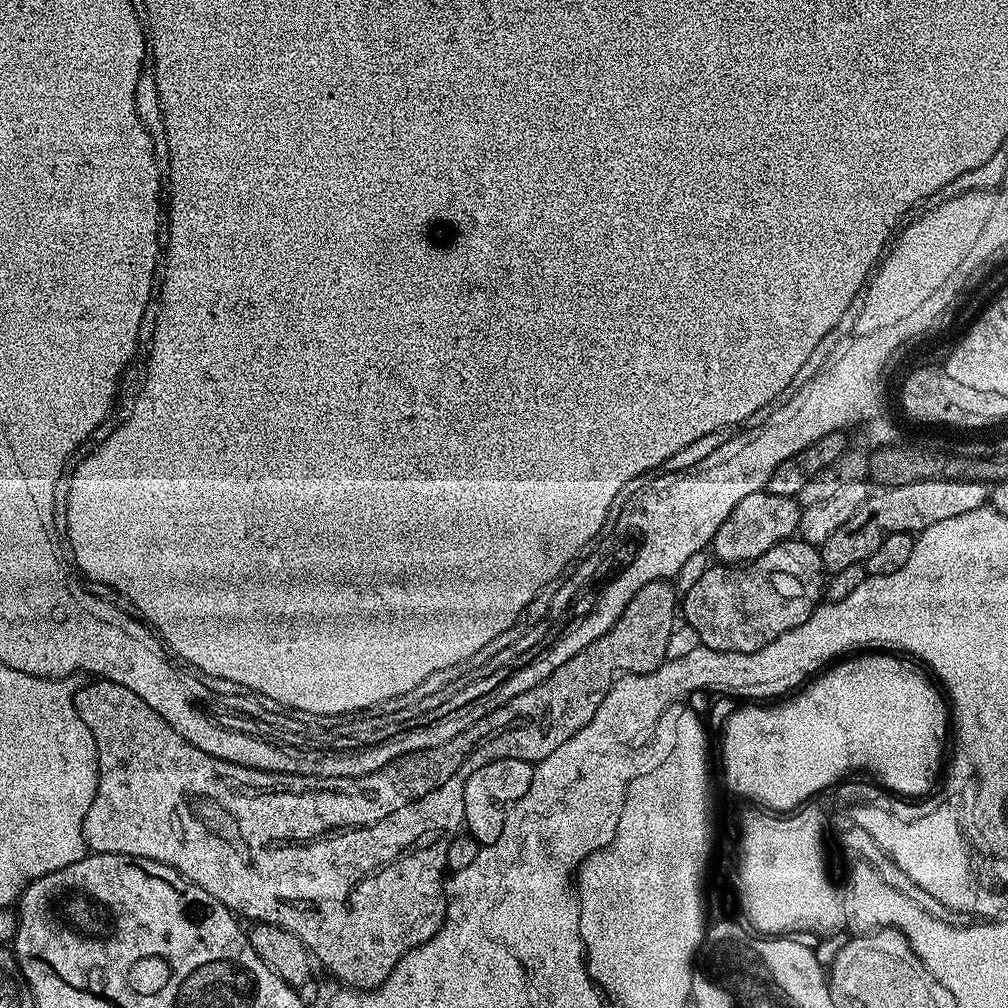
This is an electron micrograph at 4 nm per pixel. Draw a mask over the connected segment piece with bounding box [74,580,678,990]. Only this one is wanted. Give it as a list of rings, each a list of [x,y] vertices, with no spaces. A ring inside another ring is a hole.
[[[668,580],[646,582],[646,586],[642,586],[642,590],[638,590],[634,594],[634,598],[630,598],[630,602],[626,606],[626,610],[622,610],[618,622],[614,622],[614,626],[610,626],[610,630],[606,634],[602,634],[602,638],[590,642],[590,646],[586,646],[578,654],[574,654],[574,658],[562,662],[562,666],[558,666],[558,670],[554,670],[554,674],[550,674],[545,680],[538,682],[538,686],[510,698],[510,702],[506,702],[498,710],[486,714],[481,720],[471,724],[462,734],[450,738],[445,744],[440,744],[437,748],[424,748],[421,752],[407,752],[405,756],[397,756],[392,763],[377,767],[375,772],[368,772],[365,776],[334,776],[331,774],[312,776],[313,774],[303,772],[267,772],[266,770],[216,758],[208,754],[206,750],[200,750],[198,746],[188,742],[174,726],[168,724],[166,718],[155,712],[142,698],[138,698],[138,694],[134,694],[134,690],[126,690],[126,686],[118,686],[118,682],[97,679],[92,682],[96,684],[90,685],[89,688],[88,685],[81,687],[74,697],[76,709],[82,718],[82,722],[86,722],[90,734],[94,734],[94,742],[100,758],[100,782],[94,802],[84,819],[84,840],[87,841],[92,852],[130,854],[138,858],[157,860],[170,865],[171,868],[176,868],[187,880],[192,880],[198,886],[202,886],[202,890],[206,890],[206,894],[214,894],[214,898],[218,898],[218,902],[225,904],[237,917],[243,918],[245,921],[248,919],[248,922],[276,924],[280,928],[285,928],[287,932],[294,933],[308,947],[309,953],[319,963],[321,960],[338,979],[344,980],[340,982],[345,985],[356,990],[379,988],[382,982],[386,982],[386,978],[392,973],[394,966],[398,966],[398,962],[407,952],[422,946],[430,938],[434,938],[434,934],[438,934],[438,930],[444,924],[444,915],[446,914],[444,886],[446,869],[448,868],[447,847],[450,846],[450,842],[453,842],[456,836],[461,834],[465,827],[463,788],[466,786],[467,779],[479,767],[486,766],[487,763],[494,762],[495,759],[516,758],[531,762],[541,760],[546,758],[546,754],[558,750],[558,746],[562,746],[562,742],[574,738],[574,734],[578,734],[578,730],[582,730],[582,726],[586,726],[590,722],[590,718],[594,718],[598,706],[602,706],[602,698],[606,698],[606,694],[617,676],[646,674],[658,670],[664,665],[665,660],[667,660],[666,646],[670,642],[671,632],[678,627],[676,616],[678,620],[677,589]],[[502,724],[504,724],[502,734],[488,740],[482,748],[478,748],[474,754],[470,754],[470,758],[466,758],[466,752],[472,748],[472,744],[478,738],[482,738],[484,734],[488,734],[490,730],[494,730]]]

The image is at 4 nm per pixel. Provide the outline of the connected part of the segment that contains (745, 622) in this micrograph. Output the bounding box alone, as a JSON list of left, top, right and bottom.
[682,538,826,652]

